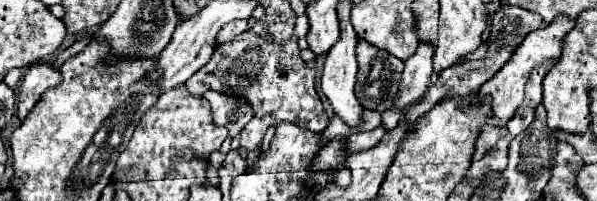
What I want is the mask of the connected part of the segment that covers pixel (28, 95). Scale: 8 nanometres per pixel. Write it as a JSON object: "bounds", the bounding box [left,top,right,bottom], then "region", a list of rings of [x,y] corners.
{"bounds":[16,61,62,121],"region":[[[52,61],[30,65],[24,77],[20,79],[18,87],[18,103],[16,103],[18,119],[22,121],[28,115],[28,111],[40,101],[42,93],[50,87],[56,87],[60,81],[62,73],[52,65]]]}

